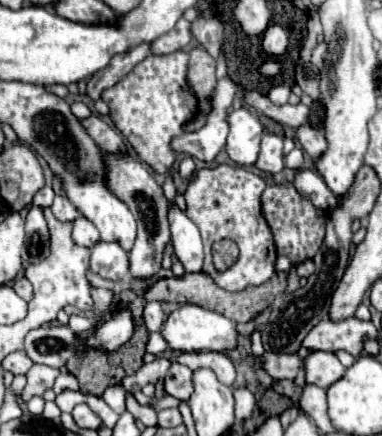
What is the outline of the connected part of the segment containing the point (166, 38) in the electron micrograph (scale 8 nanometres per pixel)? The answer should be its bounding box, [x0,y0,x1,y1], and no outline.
[150,18,192,56]

